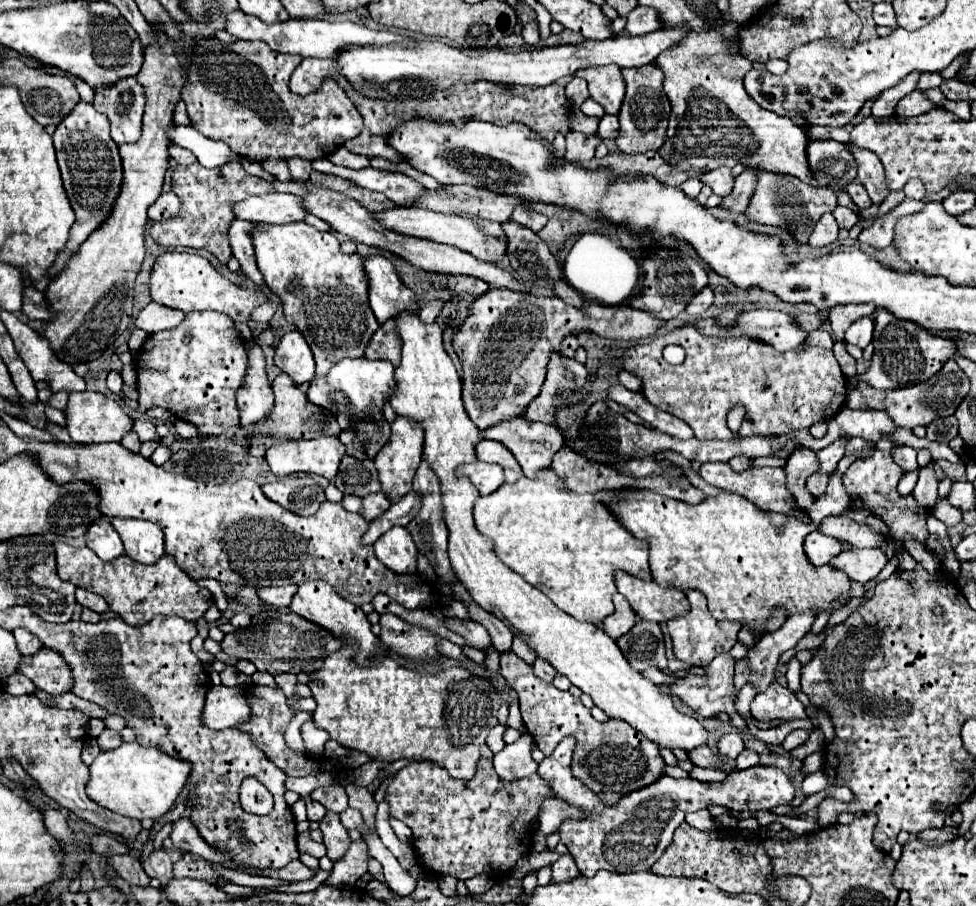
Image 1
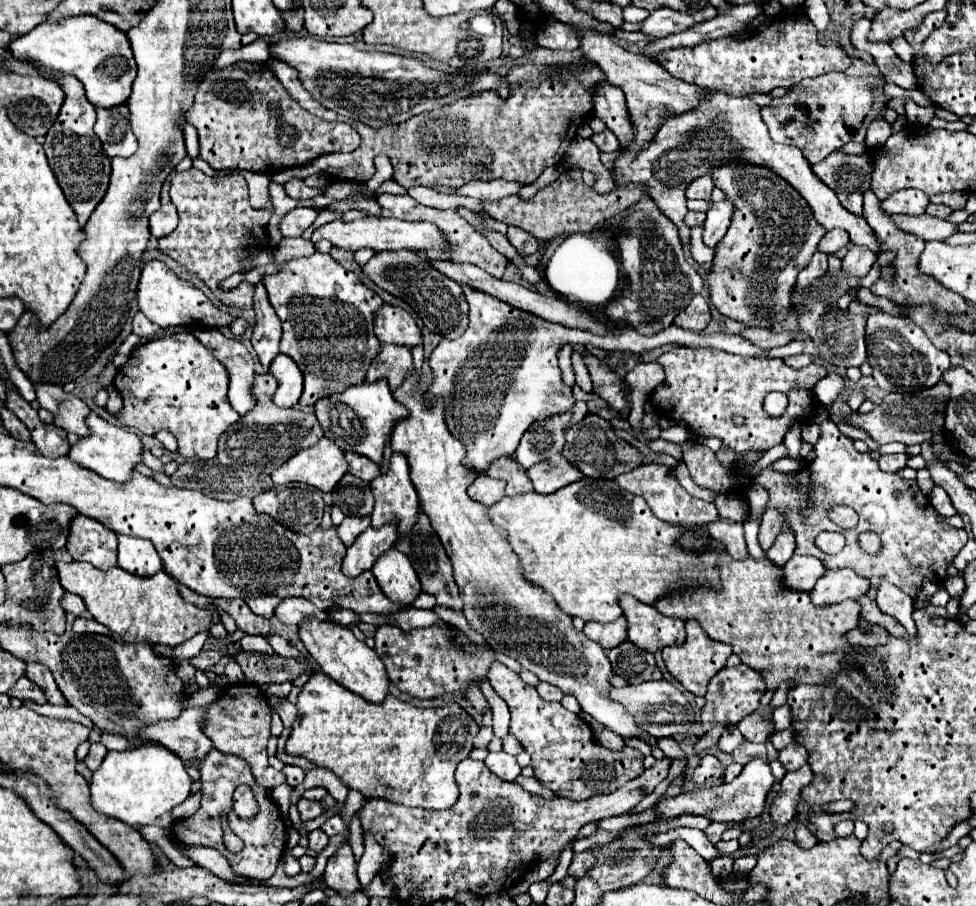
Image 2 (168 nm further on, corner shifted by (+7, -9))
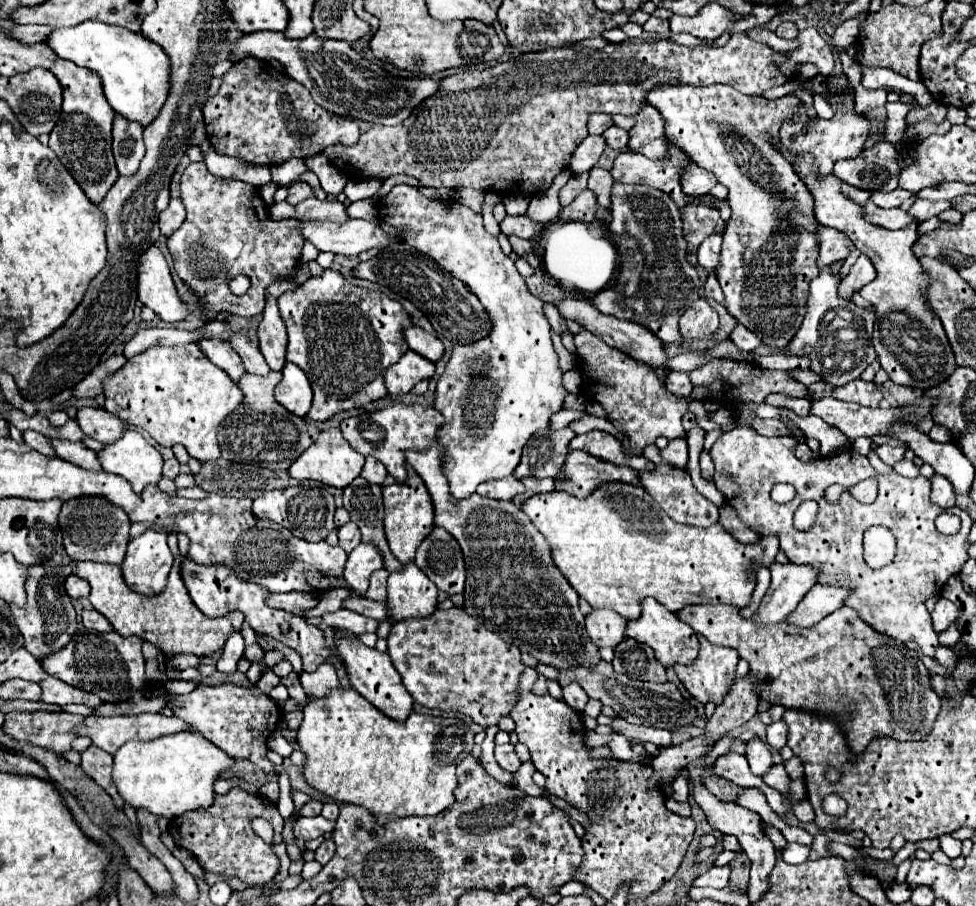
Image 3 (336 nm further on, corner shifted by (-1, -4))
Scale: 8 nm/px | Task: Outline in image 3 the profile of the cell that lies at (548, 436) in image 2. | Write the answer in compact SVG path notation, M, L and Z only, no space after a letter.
M562 428L556 432L550 432L548 436L532 436L528 444L524 446L522 460L514 470L514 476L518 480L532 476L532 478L554 478L556 472L562 468L566 456L568 456L568 444L576 434L570 428Z

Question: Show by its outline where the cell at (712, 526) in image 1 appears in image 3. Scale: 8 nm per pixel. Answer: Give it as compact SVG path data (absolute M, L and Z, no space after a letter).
M724 604L688 606L682 608L678 618L692 626L696 634L704 636L712 644L736 648L740 652L740 658L744 658L750 664L750 674L762 684L756 692L760 692L760 698L766 700L768 704L818 712L830 718L834 716L842 724L848 748L856 756L860 756L874 738L882 736L890 736L900 742L924 740L932 732L932 726L940 714L942 708L940 696L932 688L930 672L922 664L918 652L906 648L904 642L872 632L872 628L868 628L868 624L864 624L856 616L856 612L852 612L852 608L848 606L842 606L840 610L834 612L834 616L826 616L820 624L806 630L790 626L786 622L756 628L754 622L744 620L738 614L738 608Z

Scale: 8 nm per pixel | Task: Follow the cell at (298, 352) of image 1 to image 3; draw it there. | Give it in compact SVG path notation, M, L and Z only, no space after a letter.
M290 362L284 366L282 374L284 378L274 390L276 400L288 412L296 416L306 416L312 406L312 388L308 378L304 376L304 372L300 372L300 368L296 368L296 364L290 364Z

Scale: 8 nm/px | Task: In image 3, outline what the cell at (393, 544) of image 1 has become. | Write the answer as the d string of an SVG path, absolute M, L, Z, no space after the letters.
M412 562L388 576L386 606L392 624L408 618L428 618L438 608L438 588Z

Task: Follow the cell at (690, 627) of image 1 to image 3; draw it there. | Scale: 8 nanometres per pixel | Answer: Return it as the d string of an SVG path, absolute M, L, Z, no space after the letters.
M704 636L700 640L698 660L690 666L674 666L684 688L702 704L722 704L724 696L734 684L738 652L726 646L714 646Z

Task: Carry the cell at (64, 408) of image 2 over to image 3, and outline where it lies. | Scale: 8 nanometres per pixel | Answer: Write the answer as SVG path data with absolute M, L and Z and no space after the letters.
M80 408L78 410L78 426L82 432L102 444L116 442L124 430L126 424L118 416L102 410L102 408Z

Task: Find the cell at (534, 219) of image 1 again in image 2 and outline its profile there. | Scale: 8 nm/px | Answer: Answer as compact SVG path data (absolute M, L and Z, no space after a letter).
M508 227L508 235L506 237L524 257L538 249L538 239L532 237L532 233L528 233L528 231L520 229L520 227Z

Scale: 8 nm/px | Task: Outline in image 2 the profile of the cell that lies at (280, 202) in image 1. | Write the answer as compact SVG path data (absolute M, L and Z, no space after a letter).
M296 207L292 211L288 211L280 223L278 229L284 237L300 237L314 221L316 221L316 209L312 207Z

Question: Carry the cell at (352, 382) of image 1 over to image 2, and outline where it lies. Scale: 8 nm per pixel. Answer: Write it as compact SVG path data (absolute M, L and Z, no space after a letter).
M378 379L374 383L364 381L362 385L350 385L342 393L318 399L314 403L314 413L324 429L324 435L342 451L354 451L376 463L382 463L382 449L392 433L392 421L396 421L396 417L404 417L404 407L396 405L388 383Z

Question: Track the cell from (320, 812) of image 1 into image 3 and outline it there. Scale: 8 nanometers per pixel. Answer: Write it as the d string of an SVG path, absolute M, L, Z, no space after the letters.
M326 840L326 842L322 842L320 848L316 850L316 858L314 858L314 860L324 866L324 864L330 862L332 856L334 856L334 842L332 842L332 840Z

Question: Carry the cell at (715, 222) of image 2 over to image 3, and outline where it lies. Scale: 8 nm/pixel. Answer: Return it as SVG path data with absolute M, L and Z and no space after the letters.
M708 236L708 240L704 240L704 244L698 248L698 264L706 270L708 276L710 274L718 276L720 244L722 244L722 236Z

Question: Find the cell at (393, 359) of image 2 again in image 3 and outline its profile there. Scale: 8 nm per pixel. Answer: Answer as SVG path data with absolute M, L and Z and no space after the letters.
M408 350L396 364L386 370L386 388L390 394L406 394L420 380L434 376L434 364L424 360L420 354Z

